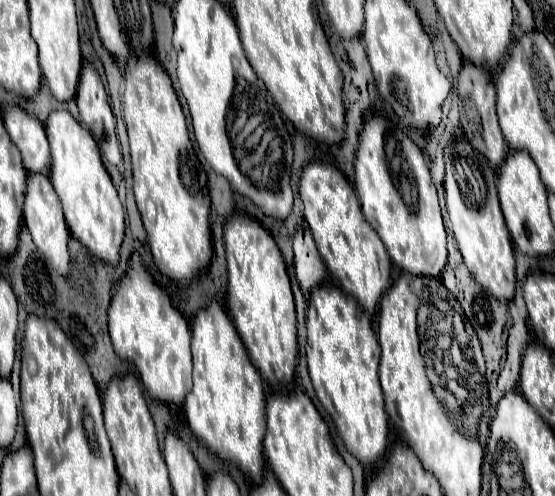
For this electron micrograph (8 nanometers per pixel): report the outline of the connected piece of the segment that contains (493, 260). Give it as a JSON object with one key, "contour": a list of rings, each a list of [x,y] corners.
{"contour":[[[447,148],[447,156],[445,156],[445,192],[447,192],[445,200],[447,200],[447,210],[449,210],[449,218],[451,218],[453,236],[457,240],[457,246],[463,254],[465,266],[469,268],[471,276],[475,278],[475,282],[479,282],[483,286],[483,290],[493,294],[499,302],[513,300],[513,292],[515,292],[515,256],[513,256],[513,244],[511,244],[509,232],[505,228],[505,220],[503,220],[503,214],[501,214],[501,206],[499,206],[499,198],[497,198],[497,190],[493,186],[493,180],[489,180],[487,204],[481,210],[467,206],[465,200],[461,198],[459,186],[455,182],[455,176],[453,176],[453,150]]]}

